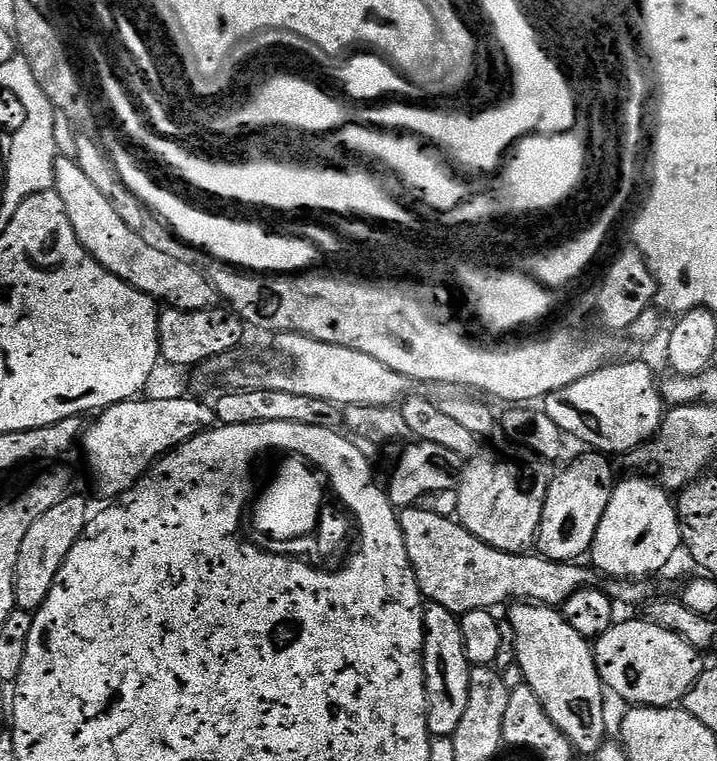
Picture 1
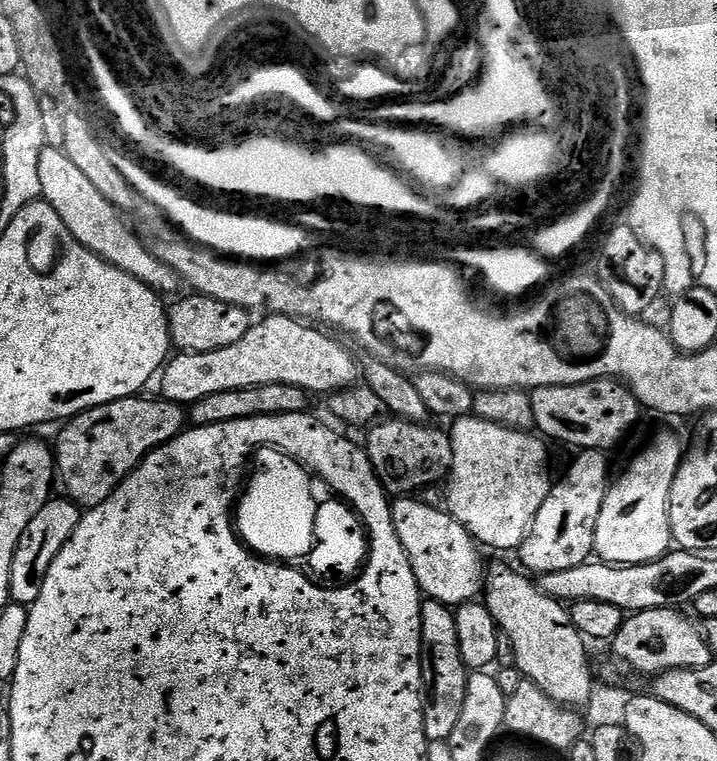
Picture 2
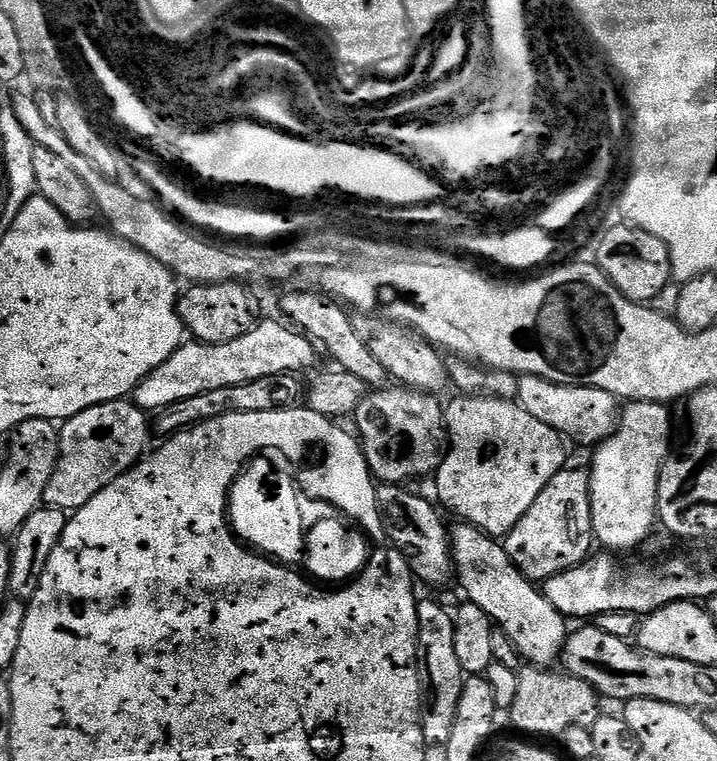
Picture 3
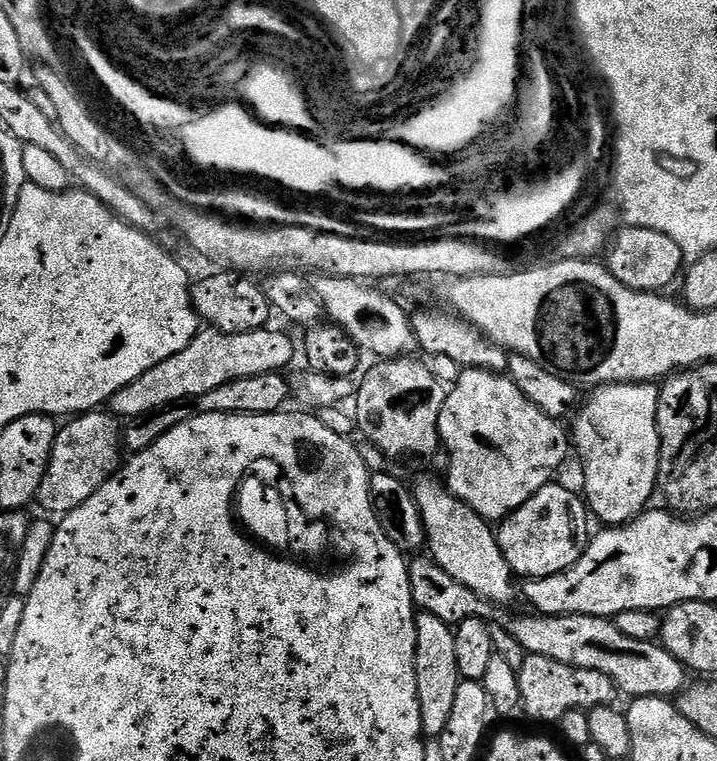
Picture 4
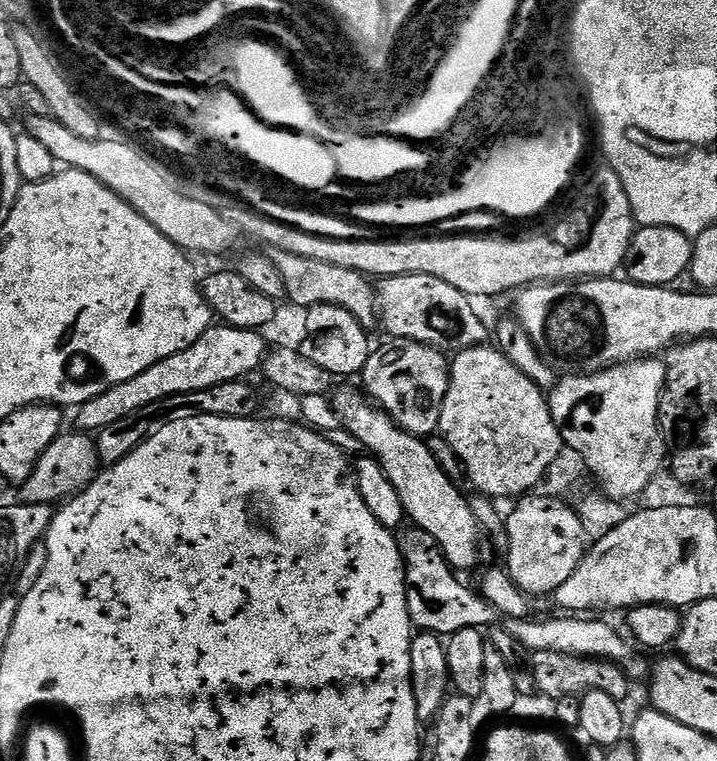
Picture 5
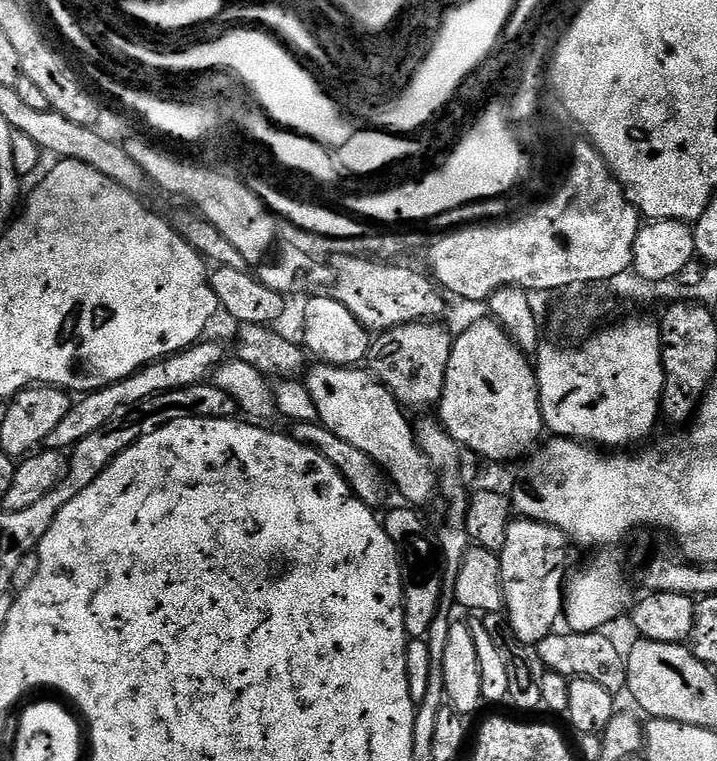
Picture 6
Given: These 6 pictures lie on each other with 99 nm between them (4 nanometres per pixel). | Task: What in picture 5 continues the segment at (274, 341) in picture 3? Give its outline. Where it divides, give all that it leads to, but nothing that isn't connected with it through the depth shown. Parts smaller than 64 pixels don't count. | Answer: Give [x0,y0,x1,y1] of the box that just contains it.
[79,326,266,434]

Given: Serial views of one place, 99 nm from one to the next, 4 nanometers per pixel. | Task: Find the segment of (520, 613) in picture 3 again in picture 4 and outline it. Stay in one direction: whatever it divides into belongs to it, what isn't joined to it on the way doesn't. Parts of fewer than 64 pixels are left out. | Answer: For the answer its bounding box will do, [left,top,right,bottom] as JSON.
[414,480,518,605]

